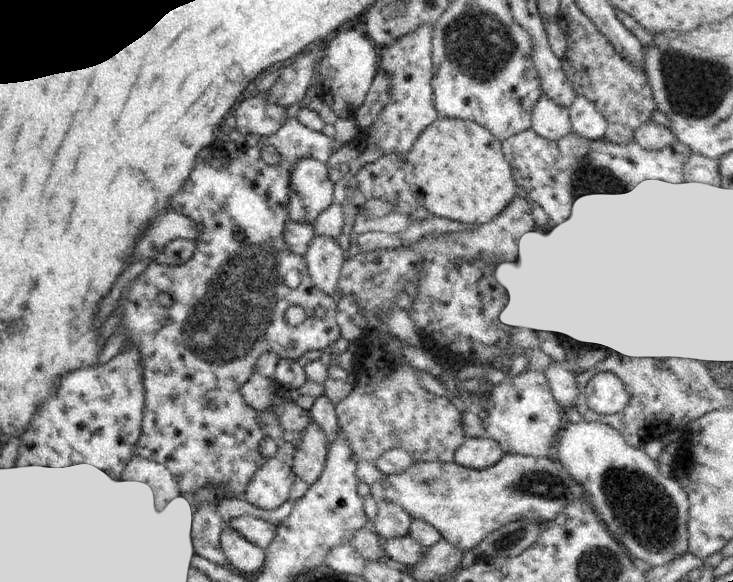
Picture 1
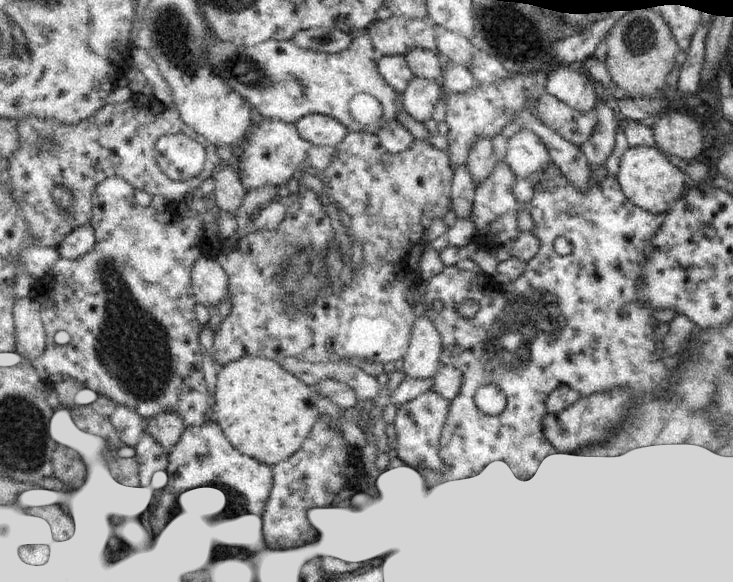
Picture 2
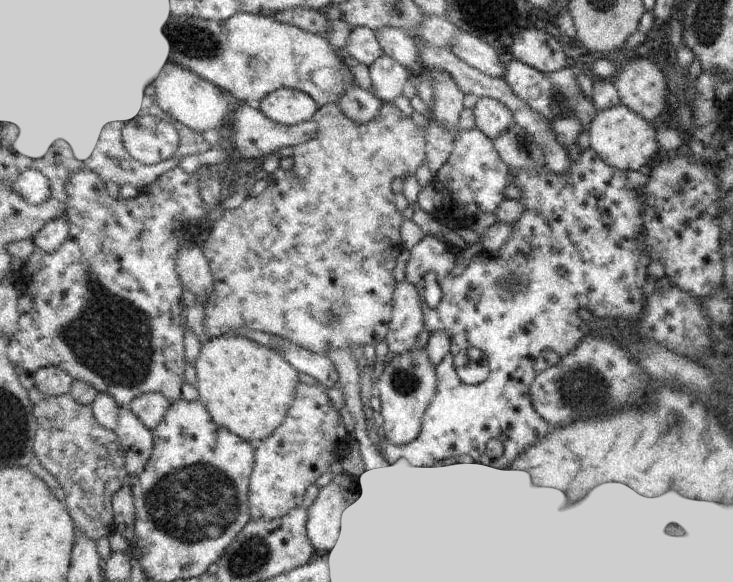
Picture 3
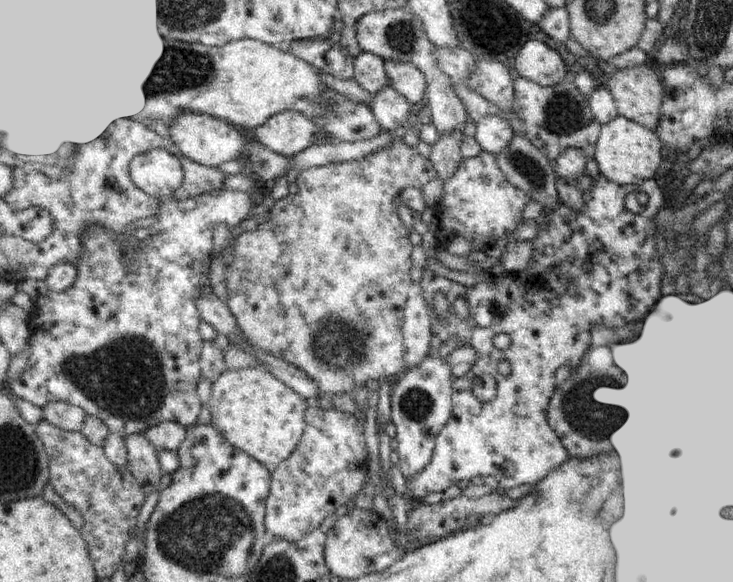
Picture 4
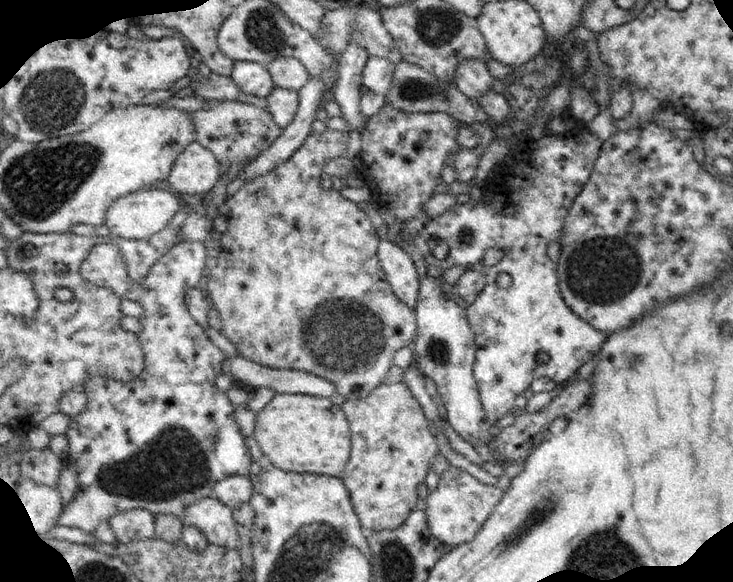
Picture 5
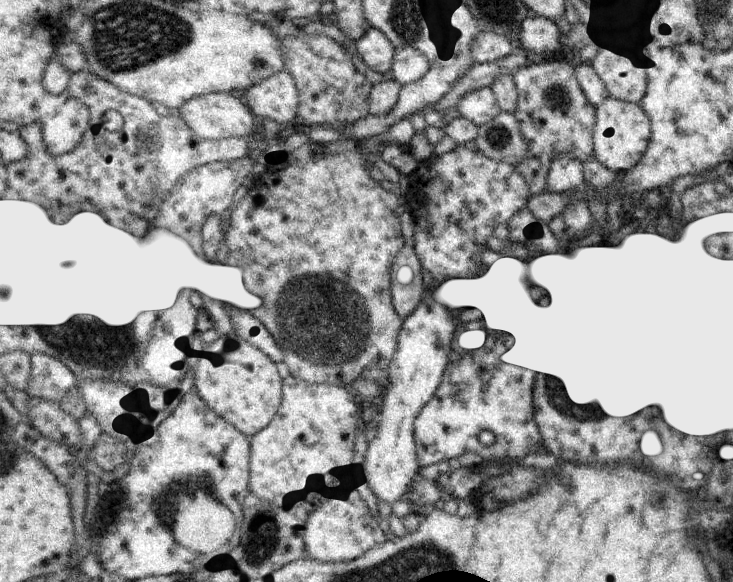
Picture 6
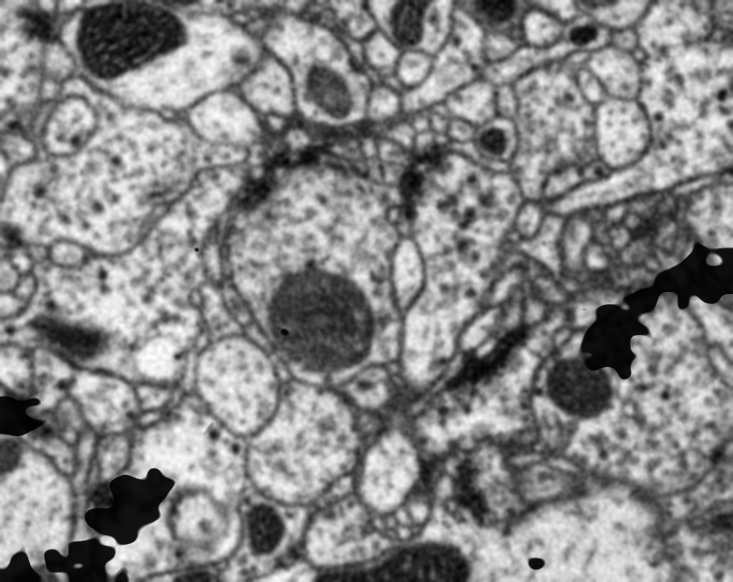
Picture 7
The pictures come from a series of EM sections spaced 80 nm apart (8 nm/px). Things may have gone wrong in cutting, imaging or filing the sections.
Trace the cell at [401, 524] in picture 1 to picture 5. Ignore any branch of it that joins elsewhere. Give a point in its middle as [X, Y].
[284, 105]

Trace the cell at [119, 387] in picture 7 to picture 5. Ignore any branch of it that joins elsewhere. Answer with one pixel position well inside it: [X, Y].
[212, 516]

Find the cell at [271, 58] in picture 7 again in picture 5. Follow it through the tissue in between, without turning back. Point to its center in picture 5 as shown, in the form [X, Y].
[197, 171]

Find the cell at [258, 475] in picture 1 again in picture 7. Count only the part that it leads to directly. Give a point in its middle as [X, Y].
[477, 103]

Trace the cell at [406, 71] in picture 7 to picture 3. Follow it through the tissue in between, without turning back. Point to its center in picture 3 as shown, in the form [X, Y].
[395, 43]

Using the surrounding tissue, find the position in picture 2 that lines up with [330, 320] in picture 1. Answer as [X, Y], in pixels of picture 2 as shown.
[430, 298]

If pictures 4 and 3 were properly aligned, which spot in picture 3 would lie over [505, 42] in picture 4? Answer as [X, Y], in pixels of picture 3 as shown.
[504, 22]

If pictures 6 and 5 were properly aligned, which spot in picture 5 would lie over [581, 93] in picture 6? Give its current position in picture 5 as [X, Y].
[455, 13]

